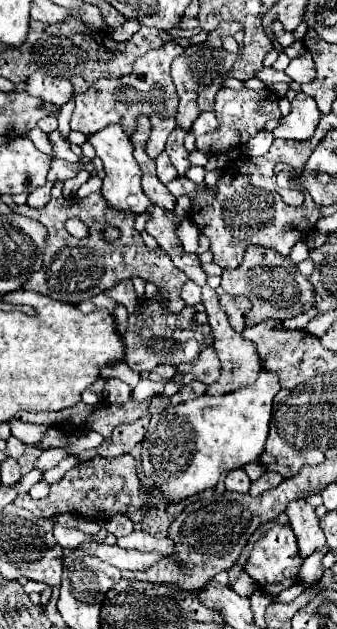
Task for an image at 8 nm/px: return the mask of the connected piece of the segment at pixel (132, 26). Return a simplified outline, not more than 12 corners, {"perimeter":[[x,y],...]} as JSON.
{"perimeter":[[139,21],[109,31],[113,41],[129,41],[139,31]]}

